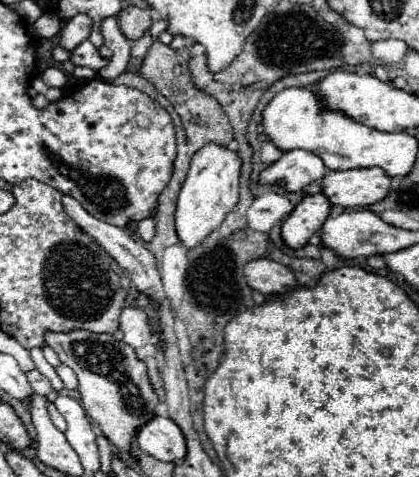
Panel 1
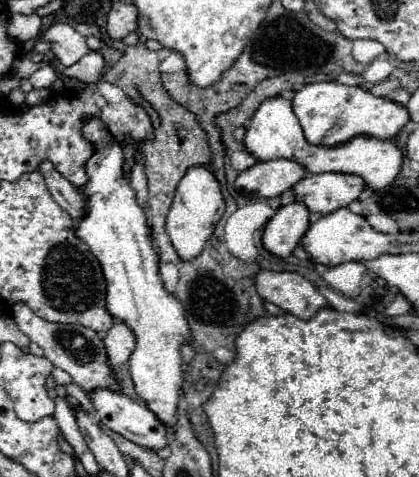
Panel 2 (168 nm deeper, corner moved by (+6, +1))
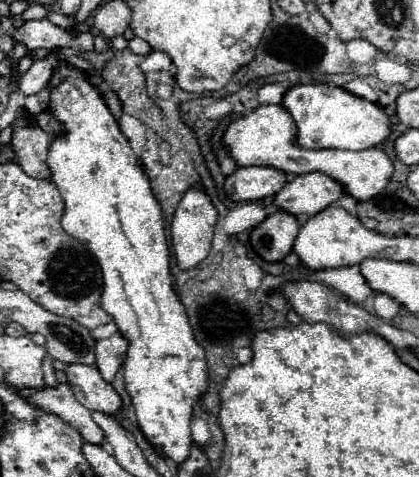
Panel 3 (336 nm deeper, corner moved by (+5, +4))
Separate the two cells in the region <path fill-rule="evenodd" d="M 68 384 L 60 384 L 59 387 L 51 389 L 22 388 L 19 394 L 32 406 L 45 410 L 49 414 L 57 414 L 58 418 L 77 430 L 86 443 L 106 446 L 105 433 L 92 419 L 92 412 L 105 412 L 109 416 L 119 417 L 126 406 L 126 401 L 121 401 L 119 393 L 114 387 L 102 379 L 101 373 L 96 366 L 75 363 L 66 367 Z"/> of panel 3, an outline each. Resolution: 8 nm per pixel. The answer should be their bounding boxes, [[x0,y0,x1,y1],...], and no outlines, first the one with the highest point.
[[66,363,126,417],[19,384,106,446]]

